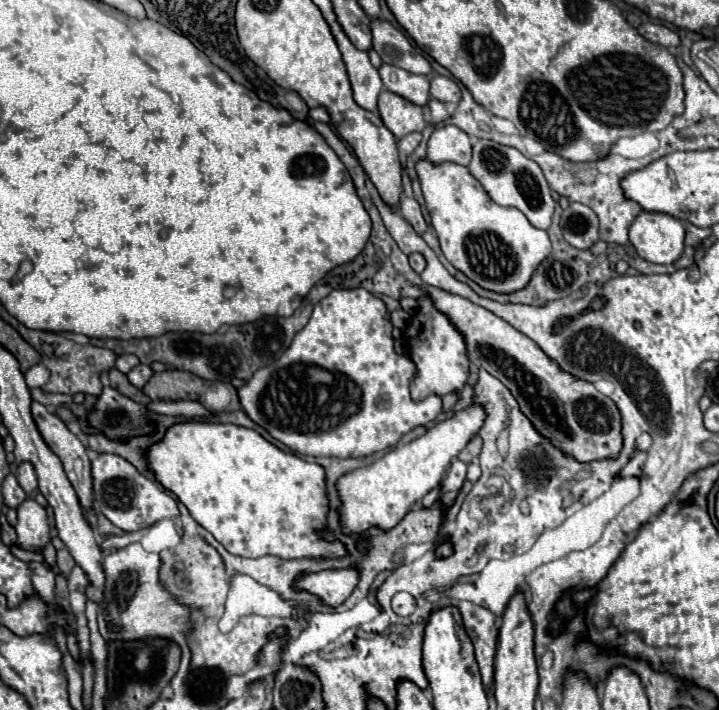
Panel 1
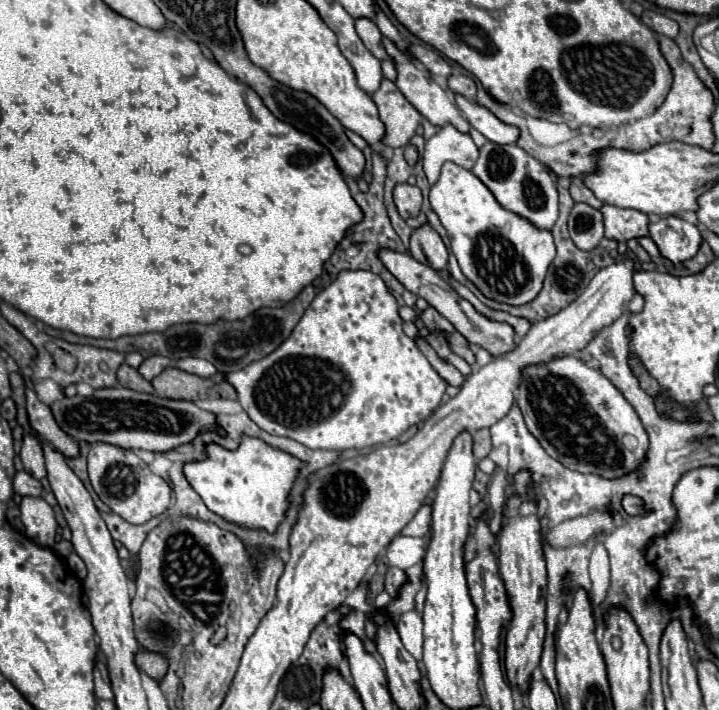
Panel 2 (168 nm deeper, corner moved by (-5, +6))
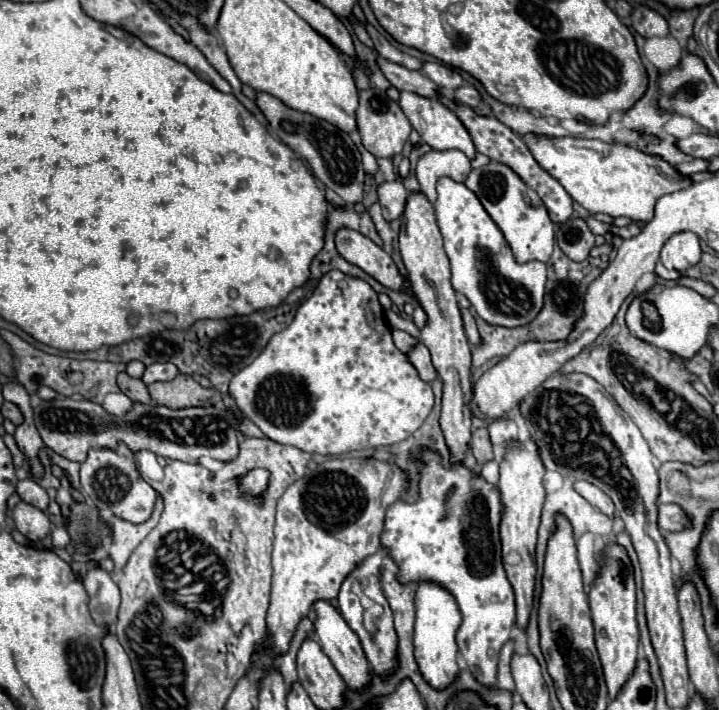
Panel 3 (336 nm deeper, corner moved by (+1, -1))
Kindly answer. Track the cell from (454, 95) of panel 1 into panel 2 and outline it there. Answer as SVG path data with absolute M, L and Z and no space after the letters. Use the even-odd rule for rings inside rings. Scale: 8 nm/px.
M453 74L453 76L447 80L447 86L449 86L449 90L451 90L451 92L461 94L461 96L465 96L467 100L475 100L477 86L475 86L473 78L463 76L463 74Z

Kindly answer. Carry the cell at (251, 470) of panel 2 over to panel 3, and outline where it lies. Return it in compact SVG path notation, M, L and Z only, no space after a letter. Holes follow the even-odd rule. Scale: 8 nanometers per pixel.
M251 469L247 471L247 475L237 477L239 483L239 491L247 497L259 497L263 495L263 491L267 491L267 483L269 483L269 471L263 469Z

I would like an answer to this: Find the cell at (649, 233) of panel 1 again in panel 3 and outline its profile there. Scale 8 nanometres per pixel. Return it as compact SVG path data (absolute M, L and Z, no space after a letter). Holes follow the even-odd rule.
M691 231L671 235L671 239L667 239L667 243L661 249L661 263L667 269L675 269L679 273L697 265L699 257L701 257L699 237Z

